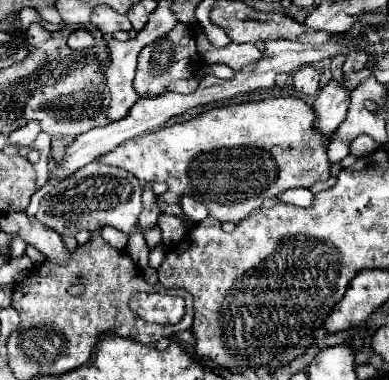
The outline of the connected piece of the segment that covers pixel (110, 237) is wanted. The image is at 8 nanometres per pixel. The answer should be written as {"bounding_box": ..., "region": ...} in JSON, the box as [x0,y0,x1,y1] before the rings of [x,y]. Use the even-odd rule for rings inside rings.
{"bounding_box":[101,225,129,249],"region":[[[109,225],[101,227],[101,237],[103,237],[109,245],[113,245],[115,249],[125,249],[125,247],[127,247],[127,239],[129,239],[127,233],[121,233],[119,229],[113,229],[113,227],[109,227]]]}

